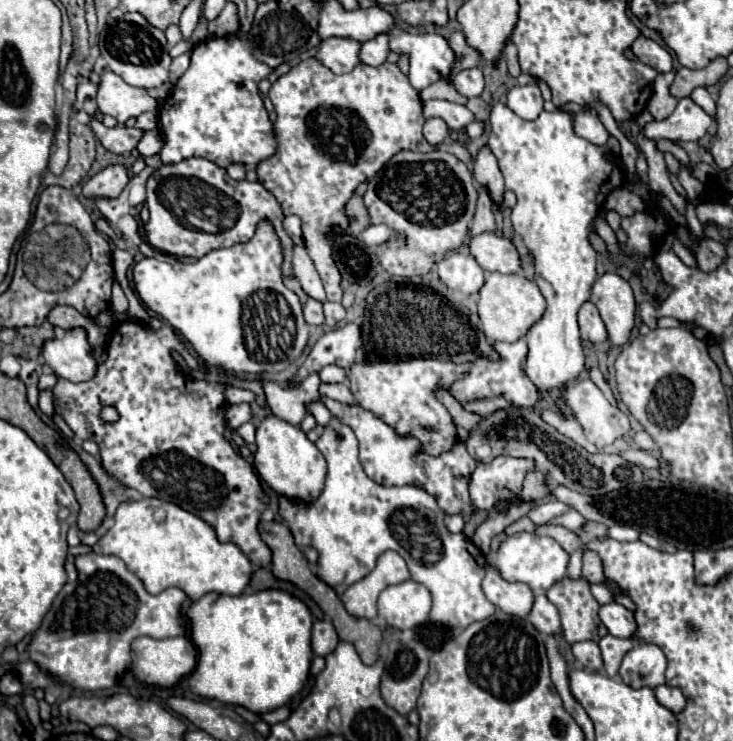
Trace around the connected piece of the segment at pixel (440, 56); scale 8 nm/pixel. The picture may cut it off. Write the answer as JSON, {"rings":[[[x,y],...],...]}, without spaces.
{"rings":[[[394,34],[390,36],[390,50],[406,54],[410,60],[410,84],[416,90],[428,88],[432,82],[448,78],[456,60],[446,38],[438,34]]]}

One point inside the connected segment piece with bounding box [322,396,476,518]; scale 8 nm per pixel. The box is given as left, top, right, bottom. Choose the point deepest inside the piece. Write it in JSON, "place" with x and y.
{"place":[391,460]}

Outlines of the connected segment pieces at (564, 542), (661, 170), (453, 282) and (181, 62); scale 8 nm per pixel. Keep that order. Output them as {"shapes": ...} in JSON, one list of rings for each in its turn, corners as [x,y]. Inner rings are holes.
{"shapes":[[[[544,524],[544,526],[538,526],[536,532],[542,534],[542,536],[550,536],[550,538],[554,538],[554,540],[556,540],[568,554],[574,552],[576,548],[584,548],[582,540],[580,540],[574,532],[562,528],[562,526],[546,526],[546,524]]],[[[644,134],[638,136],[638,146],[646,154],[646,160],[648,160],[648,186],[650,186],[650,190],[666,196],[674,204],[674,208],[678,208],[684,214],[686,200],[684,200],[684,196],[680,196],[672,188],[664,158],[662,158],[662,152],[658,152],[656,144],[652,140],[648,140],[648,138],[644,138]]],[[[464,252],[448,254],[436,266],[438,266],[440,280],[448,288],[460,294],[470,296],[470,294],[476,294],[484,286],[484,270],[478,266],[474,256],[470,256],[468,252],[466,254]]],[[[186,52],[186,54],[182,54],[182,56],[172,60],[172,66],[170,66],[170,82],[172,84],[186,72],[188,64],[190,64],[190,52]]]]}

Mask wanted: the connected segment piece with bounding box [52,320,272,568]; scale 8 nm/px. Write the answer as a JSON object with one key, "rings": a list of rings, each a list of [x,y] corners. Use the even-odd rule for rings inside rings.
{"rings":[[[122,322],[116,324],[110,332],[108,344],[108,360],[98,366],[98,372],[92,380],[74,384],[66,378],[58,378],[54,392],[56,412],[66,420],[72,428],[74,436],[80,440],[94,440],[100,446],[100,458],[104,468],[116,476],[128,488],[138,490],[144,498],[160,498],[164,502],[172,502],[208,522],[216,538],[220,542],[236,544],[254,568],[266,568],[272,560],[270,548],[260,540],[258,520],[260,512],[268,504],[268,496],[264,494],[258,476],[252,466],[232,448],[232,444],[224,438],[226,430],[226,400],[224,400],[224,384],[212,384],[204,380],[188,378],[180,372],[178,364],[172,360],[170,350],[174,348],[176,334],[166,324],[160,330],[152,330],[138,322]],[[104,406],[114,406],[120,412],[120,420],[114,424],[106,424],[100,420],[100,410]]]}

